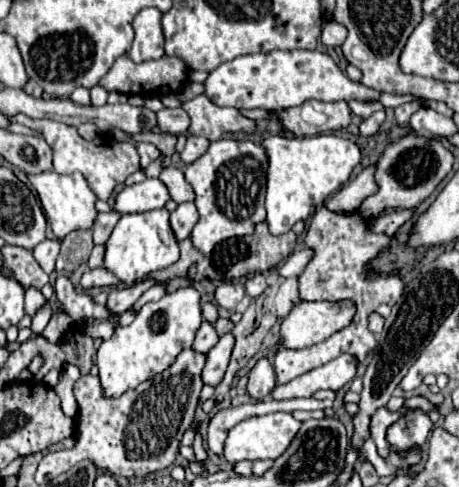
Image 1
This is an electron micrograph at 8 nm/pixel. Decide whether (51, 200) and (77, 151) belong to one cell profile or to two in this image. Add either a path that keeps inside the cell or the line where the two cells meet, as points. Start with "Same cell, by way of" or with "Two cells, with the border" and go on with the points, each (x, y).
Two cells, with the border (53, 171), (65, 175), (80, 172), (88, 181), (92, 192), (99, 199)

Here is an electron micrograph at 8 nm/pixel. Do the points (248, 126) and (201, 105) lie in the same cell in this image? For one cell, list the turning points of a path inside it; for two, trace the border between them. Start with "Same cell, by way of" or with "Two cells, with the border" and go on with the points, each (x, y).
Same cell, by way of (209, 109)

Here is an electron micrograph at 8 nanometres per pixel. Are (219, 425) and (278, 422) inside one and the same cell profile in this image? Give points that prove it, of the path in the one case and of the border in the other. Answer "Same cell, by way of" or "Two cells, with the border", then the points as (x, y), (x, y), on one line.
Two cells, with the border (223, 457), (228, 432), (242, 422), (242, 420), (281, 411), (292, 413)

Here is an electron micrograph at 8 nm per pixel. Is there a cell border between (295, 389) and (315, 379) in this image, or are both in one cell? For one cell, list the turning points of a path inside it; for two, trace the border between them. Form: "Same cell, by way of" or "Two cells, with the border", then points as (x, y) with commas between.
Same cell, by way of (305, 383)

